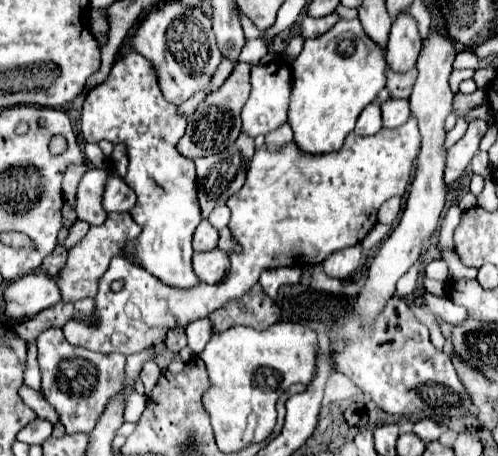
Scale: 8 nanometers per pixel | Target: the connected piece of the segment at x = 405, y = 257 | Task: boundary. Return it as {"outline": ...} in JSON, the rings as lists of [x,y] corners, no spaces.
{"outline":[[[432,22],[428,38],[422,44],[422,52],[418,56],[418,80],[414,84],[412,96],[410,96],[410,112],[418,118],[420,134],[422,134],[422,150],[418,154],[418,170],[410,186],[410,196],[406,202],[406,210],[402,214],[400,224],[392,230],[392,234],[382,242],[378,254],[374,256],[366,282],[362,284],[362,292],[358,296],[356,312],[364,316],[366,322],[372,320],[374,314],[382,310],[382,306],[392,298],[396,290],[396,282],[408,272],[408,268],[418,260],[420,250],[426,240],[432,238],[438,218],[442,214],[444,202],[446,202],[446,184],[442,180],[444,176],[444,120],[452,112],[452,90],[448,86],[448,76],[452,72],[452,62],[456,56],[454,40],[450,36],[442,34],[436,24]]]}

